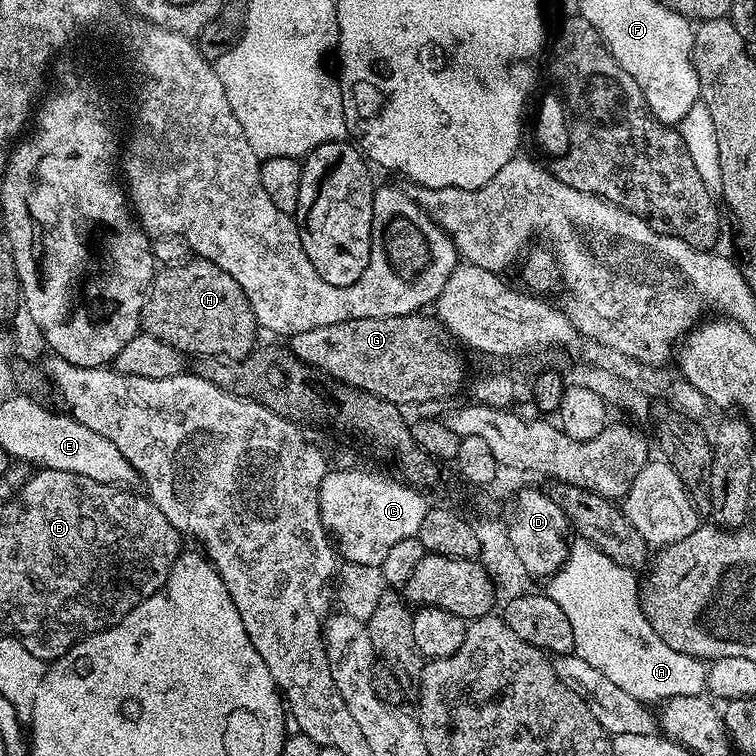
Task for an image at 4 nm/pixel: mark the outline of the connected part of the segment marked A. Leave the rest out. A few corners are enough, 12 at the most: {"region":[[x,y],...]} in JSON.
{"region":[[571,541],[546,595],[575,655],[645,702],[698,696],[705,661],[672,650],[635,571]]}

